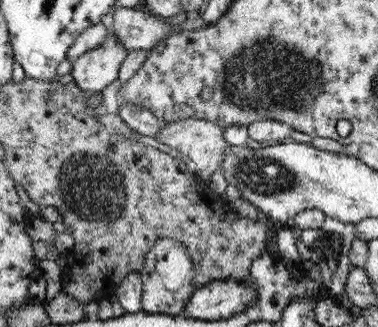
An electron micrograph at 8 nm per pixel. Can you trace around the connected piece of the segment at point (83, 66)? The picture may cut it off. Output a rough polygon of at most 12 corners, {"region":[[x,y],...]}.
{"region":[[110,33],[72,62],[72,82],[87,94],[118,79],[126,50]]}

